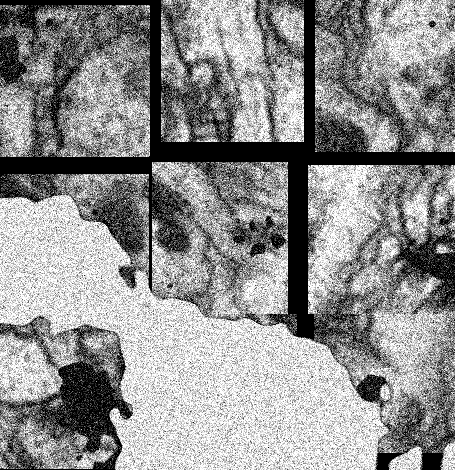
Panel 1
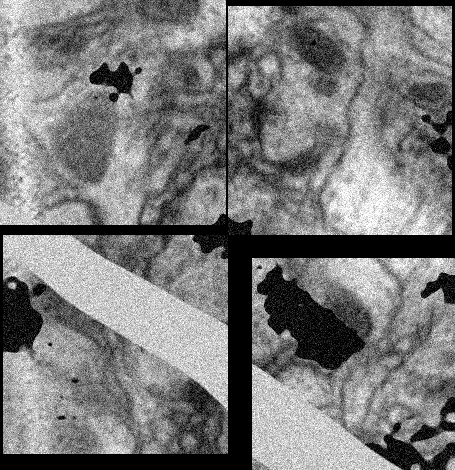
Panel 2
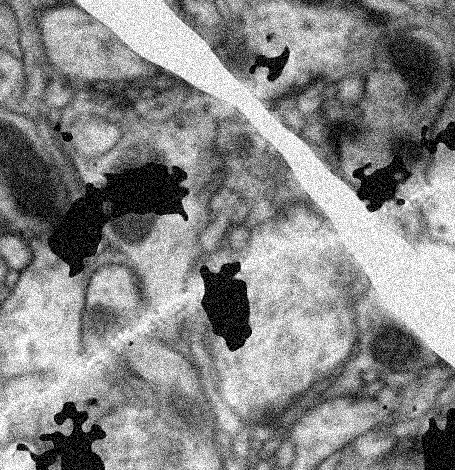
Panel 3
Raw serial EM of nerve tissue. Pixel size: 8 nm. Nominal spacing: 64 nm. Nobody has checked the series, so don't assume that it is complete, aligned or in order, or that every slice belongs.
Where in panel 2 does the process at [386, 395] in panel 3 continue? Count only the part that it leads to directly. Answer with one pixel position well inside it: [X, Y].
[337, 384]

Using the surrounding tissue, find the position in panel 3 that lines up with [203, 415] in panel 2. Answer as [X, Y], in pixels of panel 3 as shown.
[276, 442]

